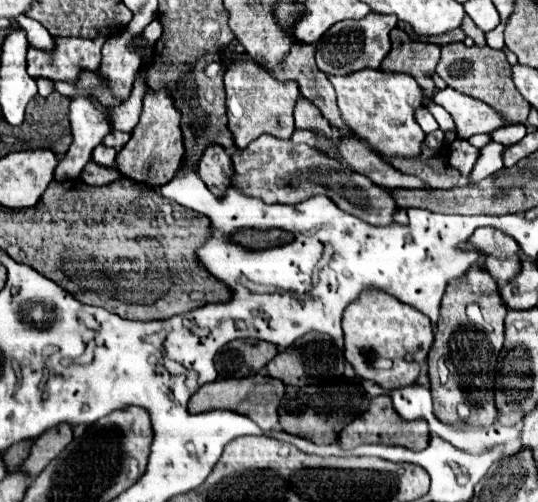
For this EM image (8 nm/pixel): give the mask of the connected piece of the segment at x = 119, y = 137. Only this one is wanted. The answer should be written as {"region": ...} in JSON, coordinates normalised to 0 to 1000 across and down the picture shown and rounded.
{"region":[[[212,259],[204,271],[197,271],[193,287],[197,287],[197,291],[208,291],[212,299],[223,299],[238,279],[242,279],[242,267],[234,267],[234,263],[216,263],[216,259]]]}

